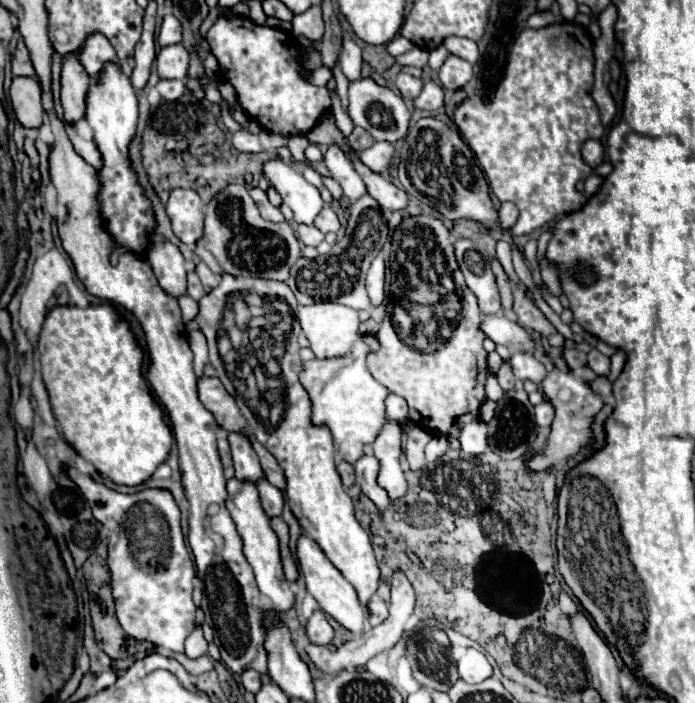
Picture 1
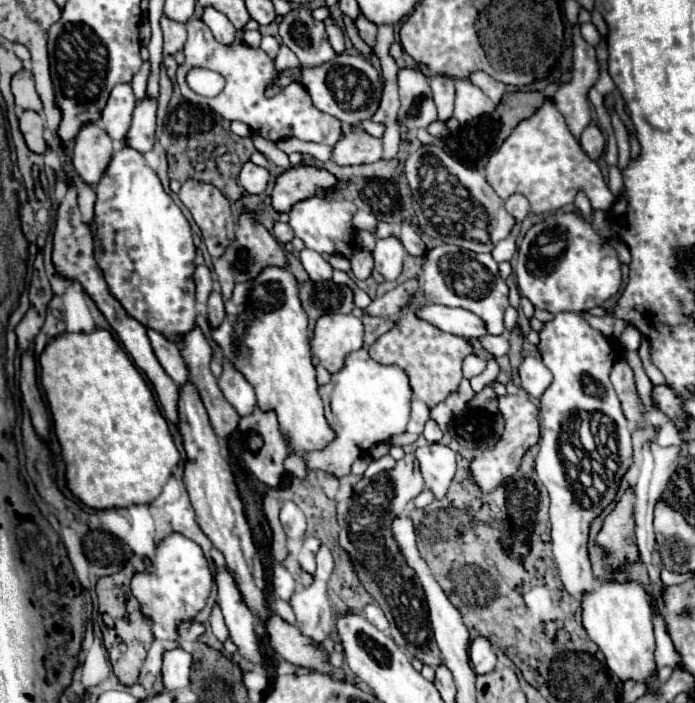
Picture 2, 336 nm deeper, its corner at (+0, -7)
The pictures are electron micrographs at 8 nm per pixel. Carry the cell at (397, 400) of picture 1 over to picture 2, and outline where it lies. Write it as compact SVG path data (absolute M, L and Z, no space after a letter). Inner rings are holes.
M415 399L415 401L413 401L413 407L411 407L411 419L409 419L407 431L421 435L421 433L423 433L423 425L425 425L427 419L429 419L429 411L431 411L431 409L429 409L425 403L421 403L419 399Z

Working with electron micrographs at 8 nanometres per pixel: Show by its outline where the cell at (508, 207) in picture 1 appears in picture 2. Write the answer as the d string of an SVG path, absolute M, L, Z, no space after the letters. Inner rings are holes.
M517 193L517 195L511 195L507 201L505 201L505 207L507 211L517 219L517 221L523 221L529 213L529 201L525 199L525 195Z

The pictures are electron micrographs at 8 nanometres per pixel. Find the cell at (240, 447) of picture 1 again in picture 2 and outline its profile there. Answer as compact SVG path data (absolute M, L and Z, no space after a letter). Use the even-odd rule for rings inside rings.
M223 359L223 375L219 377L219 387L239 415L249 415L255 409L257 399L251 383L227 359Z

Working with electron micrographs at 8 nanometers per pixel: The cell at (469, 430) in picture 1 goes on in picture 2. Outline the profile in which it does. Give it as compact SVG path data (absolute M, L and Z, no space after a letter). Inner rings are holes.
M429 419L429 421L425 423L423 437L425 437L429 443L437 443L437 441L441 441L441 437L443 437L443 431L439 429L439 425L437 425L433 419Z

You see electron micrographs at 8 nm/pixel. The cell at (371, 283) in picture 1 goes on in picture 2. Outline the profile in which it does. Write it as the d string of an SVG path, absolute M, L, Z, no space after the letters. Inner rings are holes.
M391 235L389 239L377 239L377 247L373 251L375 269L379 269L379 273L387 281L395 281L399 277L403 267L403 257L405 257L403 243L395 235Z

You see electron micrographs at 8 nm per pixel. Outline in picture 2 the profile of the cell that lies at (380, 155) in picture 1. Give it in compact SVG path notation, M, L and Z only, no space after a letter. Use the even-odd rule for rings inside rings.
M359 123L341 135L341 139L335 143L333 153L331 153L331 159L337 165L375 163L381 157L383 157L381 139L371 137L365 129L359 127Z

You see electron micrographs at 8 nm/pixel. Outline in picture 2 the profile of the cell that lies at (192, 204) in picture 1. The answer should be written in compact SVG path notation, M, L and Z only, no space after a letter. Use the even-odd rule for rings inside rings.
M187 179L179 191L181 203L191 211L203 233L203 241L213 259L221 257L235 239L235 223L229 199L211 183Z

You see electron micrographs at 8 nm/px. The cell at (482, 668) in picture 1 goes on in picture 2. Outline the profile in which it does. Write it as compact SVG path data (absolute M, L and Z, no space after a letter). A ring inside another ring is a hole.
M475 637L475 639L471 639L469 659L471 659L471 667L473 667L473 671L477 675L489 673L497 665L497 655L493 653L491 643L489 643L487 637Z

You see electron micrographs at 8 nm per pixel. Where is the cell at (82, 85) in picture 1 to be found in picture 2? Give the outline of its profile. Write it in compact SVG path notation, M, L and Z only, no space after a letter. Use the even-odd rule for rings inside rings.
M95 123L85 125L73 147L73 167L79 173L79 177L89 183L91 187L97 185L97 179L105 173L105 167L109 165L109 159L113 157L113 143L111 137Z

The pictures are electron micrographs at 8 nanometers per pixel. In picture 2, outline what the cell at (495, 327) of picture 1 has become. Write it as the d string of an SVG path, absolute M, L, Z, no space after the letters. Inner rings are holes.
M423 303L415 315L435 327L439 327L441 331L445 333L453 333L453 335L459 335L459 337L483 337L487 331L485 331L485 325L483 321L473 315L471 311L465 311L465 309L453 309L453 307L445 307L445 305L435 305L435 303Z

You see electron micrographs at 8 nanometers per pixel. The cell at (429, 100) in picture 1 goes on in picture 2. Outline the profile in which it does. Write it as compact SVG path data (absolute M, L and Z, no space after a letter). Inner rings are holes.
M437 75L429 79L431 89L433 89L433 99L439 111L439 121L447 121L453 117L453 99L455 99L455 87L453 79L445 75Z

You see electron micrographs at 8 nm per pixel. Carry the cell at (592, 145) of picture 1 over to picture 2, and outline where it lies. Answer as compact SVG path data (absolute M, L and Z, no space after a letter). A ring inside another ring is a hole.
M587 125L583 135L581 135L581 147L583 151L593 159L597 161L601 155L603 155L603 149L605 149L605 137L603 137L603 131L597 127L597 125Z

